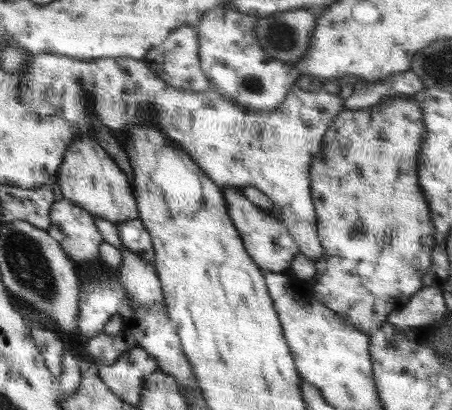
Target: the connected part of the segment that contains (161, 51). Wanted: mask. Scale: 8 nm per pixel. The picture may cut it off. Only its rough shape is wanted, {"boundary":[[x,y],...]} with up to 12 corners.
{"boundary":[[197,27],[174,29],[148,63],[171,87],[212,89]]}

